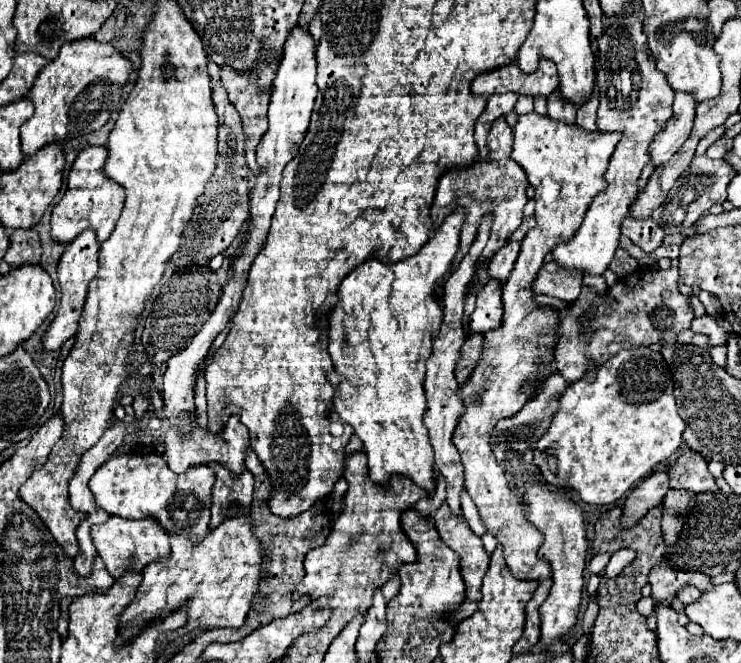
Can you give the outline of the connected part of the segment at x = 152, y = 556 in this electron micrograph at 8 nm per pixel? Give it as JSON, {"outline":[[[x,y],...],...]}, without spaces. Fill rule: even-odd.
{"outline":[[[110,515],[106,523],[92,525],[90,535],[98,555],[106,563],[106,569],[112,577],[120,577],[130,563],[134,563],[134,569],[144,569],[150,561],[162,559],[170,553],[168,533],[162,529],[162,525],[158,525],[158,521],[154,521],[154,517],[142,517],[138,521],[130,521],[124,517]]]}

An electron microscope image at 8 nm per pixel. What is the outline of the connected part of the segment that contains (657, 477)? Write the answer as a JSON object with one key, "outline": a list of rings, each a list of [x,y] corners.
{"outline":[[[658,471],[646,477],[646,481],[642,481],[636,489],[632,489],[624,503],[622,527],[630,529],[630,525],[638,525],[638,521],[646,515],[646,511],[654,509],[654,505],[662,501],[666,489],[668,489],[666,471]]]}

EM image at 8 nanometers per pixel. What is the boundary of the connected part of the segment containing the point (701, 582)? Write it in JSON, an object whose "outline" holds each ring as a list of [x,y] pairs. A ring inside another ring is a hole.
{"outline":[[[662,561],[658,567],[654,567],[648,575],[648,583],[652,585],[652,597],[656,603],[664,603],[670,605],[674,595],[688,587],[694,585],[702,591],[708,591],[712,587],[716,587],[710,579],[708,573],[702,571],[684,571],[678,567],[672,567],[670,561]]]}

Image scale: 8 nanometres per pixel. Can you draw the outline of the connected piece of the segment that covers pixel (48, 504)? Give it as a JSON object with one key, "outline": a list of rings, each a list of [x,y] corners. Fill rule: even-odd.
{"outline":[[[60,449],[62,453],[56,453],[56,455],[50,455],[48,461],[44,463],[42,469],[34,471],[34,475],[30,475],[30,479],[20,487],[20,499],[26,501],[26,505],[30,505],[38,517],[42,517],[44,525],[48,527],[48,531],[52,533],[52,537],[58,541],[58,545],[62,545],[64,553],[74,559],[80,551],[78,547],[78,539],[76,539],[76,529],[78,525],[88,517],[86,513],[80,513],[72,507],[70,503],[70,493],[68,493],[68,483],[70,479],[74,477],[76,473],[76,467],[82,459],[82,453],[86,449],[72,449],[72,451],[66,451],[66,449]]]}

